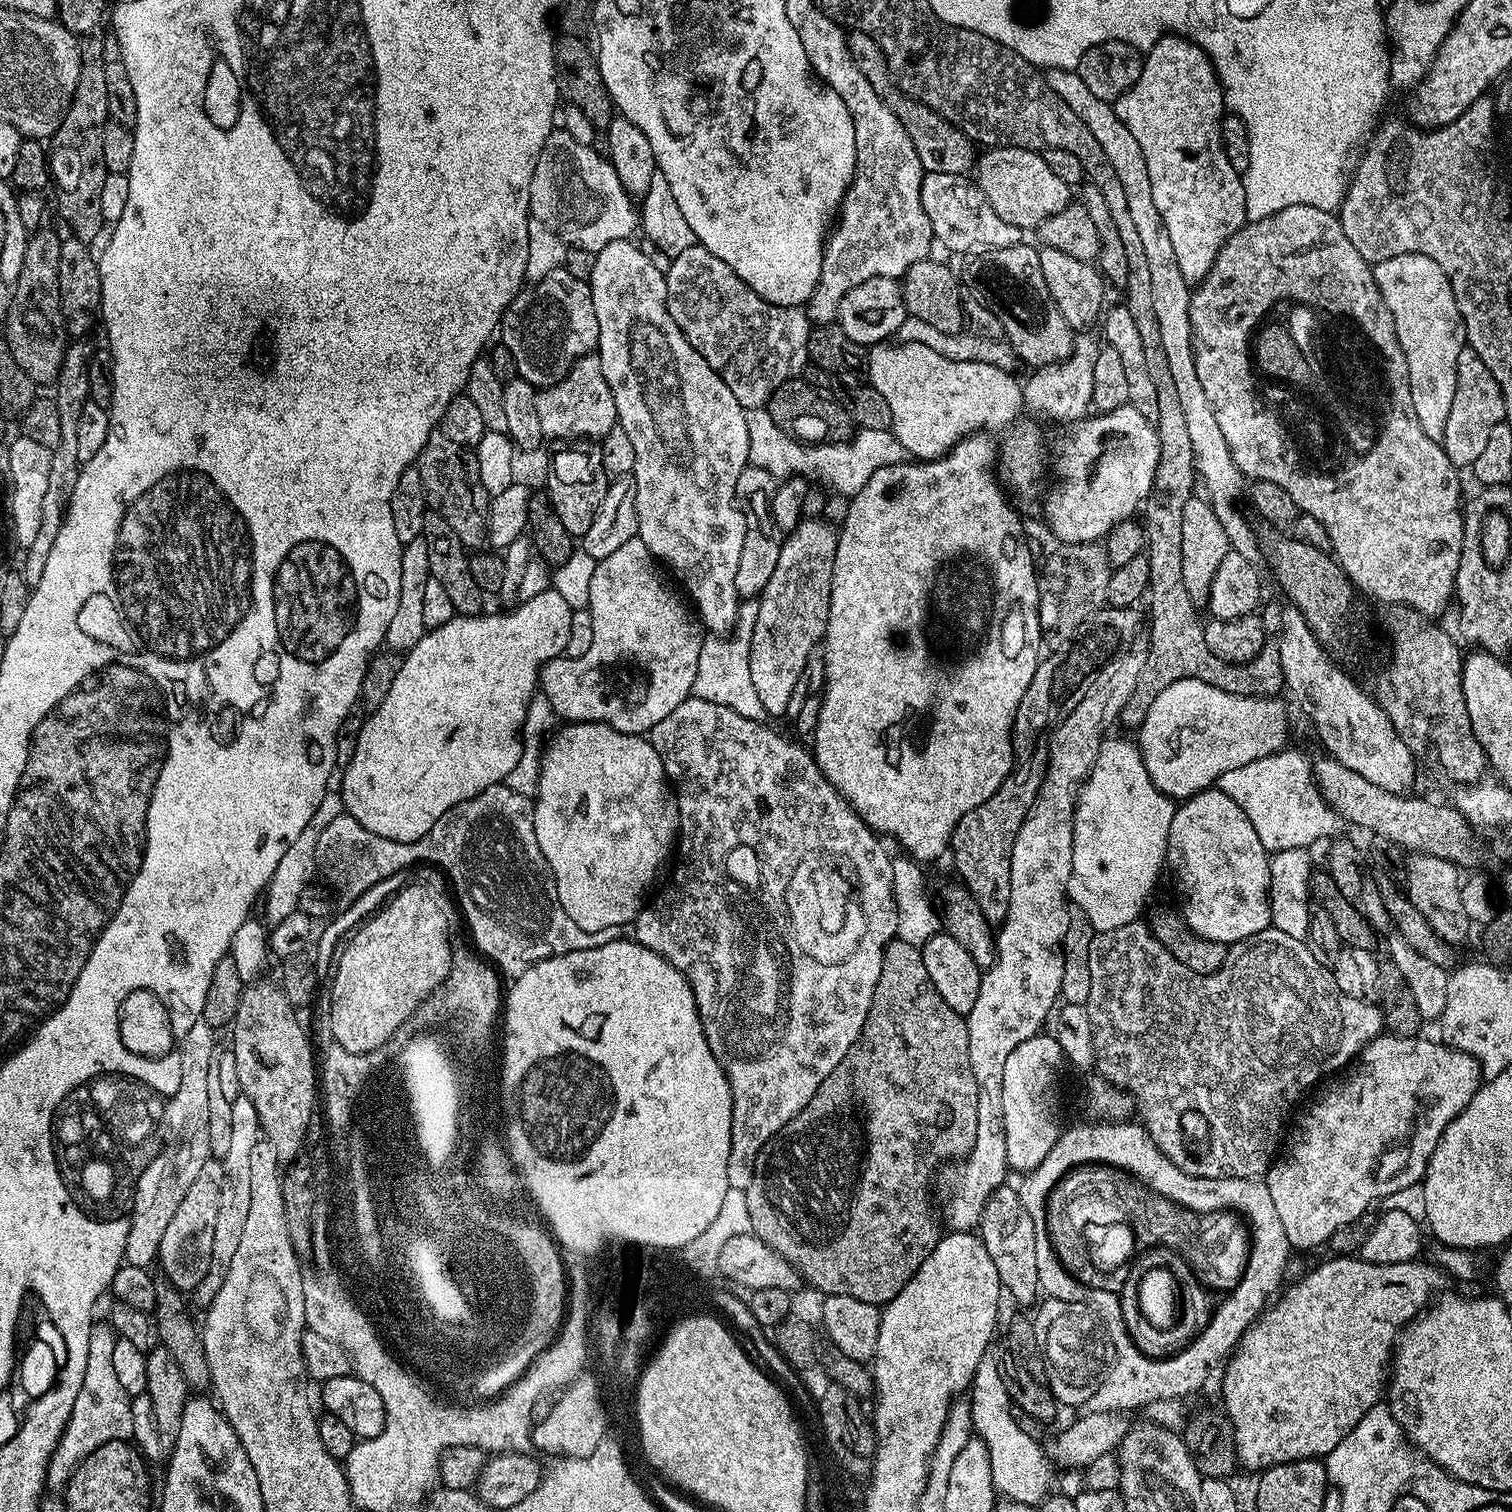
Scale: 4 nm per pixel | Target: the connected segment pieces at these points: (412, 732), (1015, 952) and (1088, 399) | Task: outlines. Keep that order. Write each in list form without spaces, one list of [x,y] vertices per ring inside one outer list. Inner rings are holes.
[[[543,599],[520,600],[513,612],[496,612],[493,616],[457,614],[450,622],[425,631],[422,639],[403,657],[400,673],[398,678],[394,678],[394,686],[390,694],[382,698],[382,708],[367,713],[366,719],[370,723],[376,724],[380,720],[380,724],[374,725],[373,728],[364,724],[356,736],[356,749],[353,750],[352,757],[344,768],[344,777],[341,778],[340,786],[338,786],[338,793],[347,815],[353,816],[362,827],[370,830],[370,834],[378,834],[378,838],[390,838],[390,842],[409,844],[415,840],[421,840],[432,829],[434,822],[438,822],[438,818],[442,818],[442,814],[446,814],[446,810],[450,810],[458,802],[466,802],[466,798],[474,798],[474,794],[482,794],[482,790],[507,781],[510,770],[514,770],[518,758],[522,758],[524,749],[522,729],[528,704],[538,692],[540,668],[548,660],[553,660],[555,656],[565,655],[564,640],[568,636],[564,633],[564,625],[556,618],[552,618],[552,621],[544,620],[544,603]]]
[[[1121,654],[1115,660],[1111,660],[1109,664],[1104,665],[1099,672],[1096,673],[1094,679],[1085,687],[1084,697],[1082,702],[1078,702],[1078,706],[1074,706],[1074,710],[1070,710],[1070,714],[1066,714],[1064,721],[1050,733],[1048,742],[1048,768],[1044,772],[1044,781],[1036,795],[1034,806],[1026,814],[1026,818],[1020,827],[1020,833],[1014,838],[1014,846],[1010,854],[1010,902],[1006,910],[1006,918],[1003,924],[999,925],[998,935],[995,937],[996,942],[996,960],[992,967],[987,969],[980,978],[980,993],[978,994],[978,1002],[974,1002],[974,1010],[970,1010],[966,1017],[968,1021],[968,1033],[970,1034],[970,1066],[974,1070],[974,1078],[978,1082],[978,1134],[976,1141],[967,1156],[963,1157],[959,1162],[948,1162],[939,1169],[938,1175],[934,1180],[934,1188],[940,1196],[944,1199],[944,1216],[948,1219],[948,1228],[953,1232],[970,1232],[973,1231],[980,1223],[980,1215],[986,1206],[988,1199],[995,1194],[996,1191],[1005,1183],[1004,1175],[1010,1172],[1010,1167],[1007,1162],[1006,1152],[1006,1138],[1003,1130],[1003,1112],[1002,1112],[1002,1076],[1003,1066],[1006,1063],[1006,1058],[1013,1053],[1014,1048],[1022,1042],[1026,1042],[1032,1036],[1037,1035],[1041,1031],[1040,1028],[1044,1022],[1053,1015],[1054,1009],[1058,1004],[1058,997],[1060,996],[1060,987],[1062,986],[1062,972],[1063,972],[1063,938],[1066,934],[1067,926],[1070,923],[1068,917],[1068,907],[1070,901],[1068,899],[1068,883],[1071,878],[1071,852],[1072,852],[1072,819],[1076,813],[1076,797],[1078,795],[1078,786],[1083,784],[1088,779],[1090,770],[1094,766],[1094,762],[1098,758],[1098,750],[1101,744],[1104,743],[1106,737],[1109,735],[1108,727],[1112,723],[1121,719],[1126,702],[1130,698],[1130,694],[1134,694],[1134,690],[1138,686],[1138,678],[1142,674],[1142,666],[1144,665],[1144,656],[1128,656],[1132,654]]]
[[[1084,334],[1077,335],[1074,340],[1074,351],[1066,360],[1058,364],[1048,364],[1044,368],[1035,369],[1031,373],[1028,384],[1023,385],[1024,408],[1027,411],[1041,412],[1052,420],[1083,420],[1092,408],[1094,394],[1094,358],[1098,344],[1087,340]]]

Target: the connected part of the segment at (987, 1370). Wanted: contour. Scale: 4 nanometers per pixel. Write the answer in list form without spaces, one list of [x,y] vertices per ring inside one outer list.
[[[991,1344],[983,1352],[982,1359],[975,1368],[968,1390],[972,1427],[977,1437],[988,1448],[992,1484],[997,1493],[1005,1499],[1034,1506],[1047,1495],[1046,1488],[1054,1478],[1054,1466],[1047,1451],[1040,1448],[1042,1446],[1039,1441],[1027,1437],[1014,1421],[1014,1402],[1006,1393],[1006,1384],[998,1371],[1000,1361],[1000,1348]]]

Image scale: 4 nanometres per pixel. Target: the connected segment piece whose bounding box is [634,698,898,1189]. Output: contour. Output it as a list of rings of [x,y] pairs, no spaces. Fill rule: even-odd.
[[[689,698],[683,700],[673,712],[662,718],[662,722],[658,722],[658,726],[652,728],[650,741],[654,750],[658,752],[658,757],[662,758],[664,772],[674,789],[676,805],[680,811],[678,833],[680,861],[672,872],[672,881],[669,882],[668,889],[657,900],[649,899],[634,921],[636,943],[654,950],[666,962],[673,964],[686,978],[694,994],[694,1002],[698,1006],[710,1054],[718,1058],[730,1082],[732,1117],[730,1118],[730,1162],[726,1162],[726,1178],[730,1188],[743,1189],[748,1188],[750,1178],[754,1178],[754,1162],[762,1146],[766,1146],[766,1142],[770,1142],[770,1138],[774,1138],[774,1134],[778,1134],[778,1130],[782,1130],[786,1122],[793,1120],[808,1105],[810,1098],[814,1098],[818,1086],[822,1086],[822,1082],[831,1074],[834,1066],[838,1066],[838,1062],[842,1062],[842,1058],[846,1058],[848,1051],[856,1045],[856,1039],[860,1037],[868,1017],[870,1002],[874,998],[874,986],[878,986],[878,974],[882,974],[884,948],[894,939],[894,934],[898,930],[898,910],[895,908],[894,898],[891,898],[884,900],[884,904],[876,908],[876,924],[884,924],[884,928],[876,928],[876,940],[864,940],[864,952],[860,952],[860,956],[856,956],[852,964],[844,964],[844,968],[820,968],[820,964],[812,964],[812,960],[800,960],[800,952],[796,952],[796,948],[788,948],[788,940],[784,940],[784,880],[788,880],[792,864],[796,864],[796,860],[800,860],[800,856],[804,856],[808,848],[824,848],[828,840],[840,840],[840,844],[852,844],[852,840],[856,840],[856,852],[860,852],[860,856],[856,856],[856,864],[860,864],[860,872],[868,872],[868,868],[884,868],[884,872],[888,872],[888,864],[893,857],[880,845],[881,837],[864,823],[864,819],[824,777],[811,751],[807,747],[799,748],[798,745],[791,744],[786,737],[779,736],[774,729],[768,727],[767,723],[751,721],[724,705]],[[868,856],[876,856],[876,864],[868,864]]]

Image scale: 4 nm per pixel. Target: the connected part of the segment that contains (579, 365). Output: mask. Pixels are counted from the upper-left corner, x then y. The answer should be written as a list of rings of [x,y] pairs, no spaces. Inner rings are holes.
[[[589,354],[572,361],[568,373],[556,384],[537,391],[537,410],[542,434],[556,442],[599,442],[610,430],[617,427],[614,394],[606,386],[600,369],[600,358]]]

